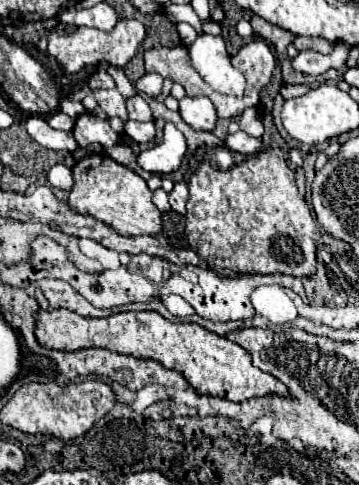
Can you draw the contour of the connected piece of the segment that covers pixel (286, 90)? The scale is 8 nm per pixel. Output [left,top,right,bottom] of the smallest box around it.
[280,85,310,99]

